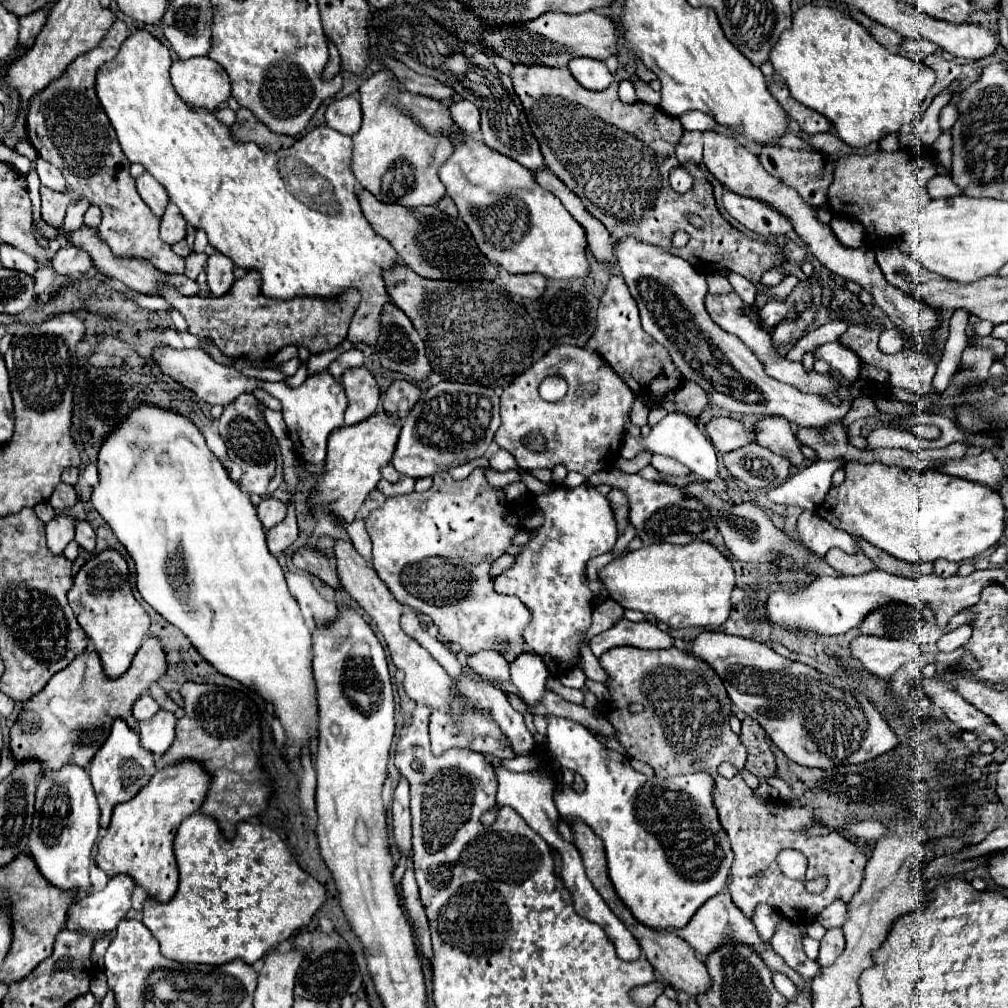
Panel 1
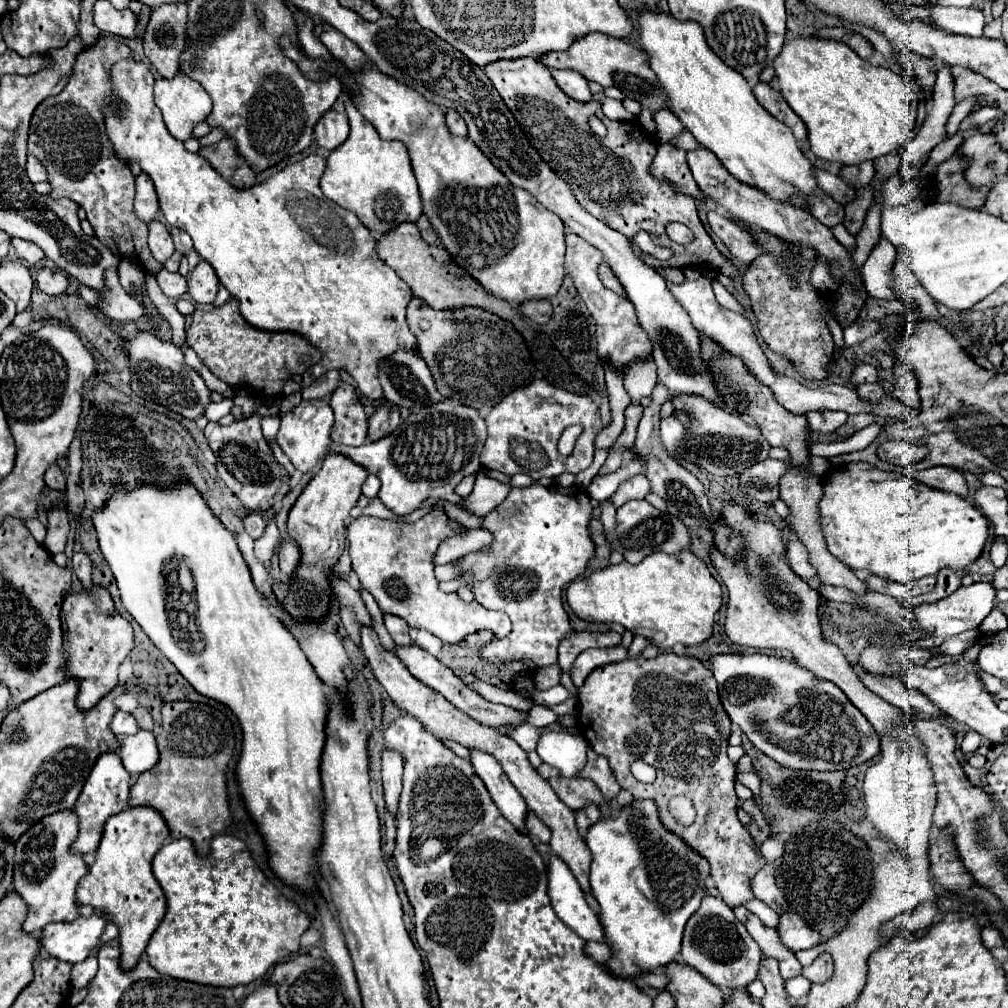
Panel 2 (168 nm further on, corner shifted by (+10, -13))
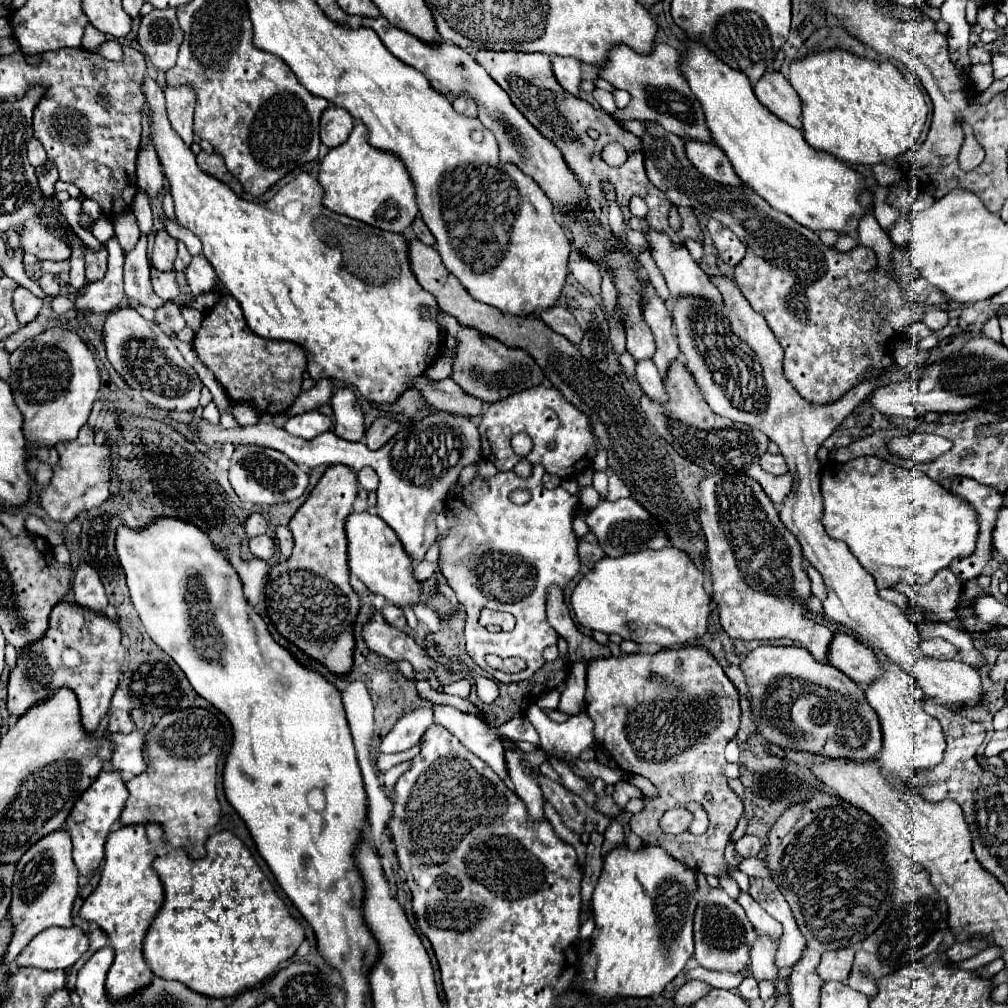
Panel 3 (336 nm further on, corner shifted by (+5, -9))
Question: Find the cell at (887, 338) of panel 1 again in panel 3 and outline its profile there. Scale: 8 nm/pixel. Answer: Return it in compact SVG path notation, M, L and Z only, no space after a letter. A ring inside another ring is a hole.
M710 276L710 280L720 290L722 304L716 304L714 300L696 298L696 296L678 296L672 306L672 320L676 326L676 338L678 338L680 352L684 354L686 368L694 376L696 386L700 388L708 406L724 418L748 424L750 428L756 428L756 430L762 430L772 442L778 444L782 456L786 458L788 470L794 476L794 486L784 500L784 506L780 510L780 520L798 538L802 552L804 552L804 558L822 574L822 578L826 582L826 588L828 588L828 598L824 600L826 616L832 618L834 622L840 622L840 624L856 630L870 646L882 650L892 662L896 662L908 674L912 674L928 700L938 702L938 704L952 702L952 704L972 708L976 702L980 702L980 690L982 690L978 670L972 668L970 664L960 662L960 660L936 660L936 658L924 656L924 652L920 652L916 626L906 618L906 614L896 604L886 602L878 596L878 588L874 584L874 578L860 566L860 562L852 556L852 552L848 550L848 546L844 542L828 538L828 534L824 532L824 526L820 522L822 496L820 496L820 462L816 458L816 452L822 446L822 442L836 430L836 426L874 390L876 378L858 384L856 388L852 388L848 394L844 394L840 400L836 400L832 404L812 404L812 402L804 400L784 376L784 370L782 370L784 352L782 352L782 346L778 344L776 336L768 328L764 316L752 310L752 306L740 294L734 280L730 280L726 276Z

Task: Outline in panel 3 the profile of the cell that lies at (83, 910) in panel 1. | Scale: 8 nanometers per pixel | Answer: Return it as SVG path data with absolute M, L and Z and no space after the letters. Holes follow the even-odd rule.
M48 928L40 932L32 942L18 954L16 964L20 968L40 970L66 970L88 950L88 936L72 928Z

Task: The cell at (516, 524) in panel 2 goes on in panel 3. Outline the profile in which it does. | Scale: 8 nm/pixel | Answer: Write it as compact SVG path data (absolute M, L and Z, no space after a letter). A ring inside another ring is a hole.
M536 464L532 466L532 474L528 478L520 478L516 472L498 472L492 478L482 478L480 474L474 476L470 484L456 484L454 492L450 488L448 492L448 510L456 516L452 528L438 540L440 546L440 572L444 574L448 586L454 590L458 604L466 612L466 650L470 658L484 668L492 678L498 682L522 682L528 680L536 670L542 668L544 658L542 652L544 648L556 644L556 630L548 624L546 620L546 592L552 584L558 584L560 588L570 582L578 570L580 570L580 560L578 560L578 540L572 532L572 514L574 508L578 506L578 496L568 494L564 488L554 488L546 490L542 486L542 476L544 476L544 466ZM512 490L530 490L532 500L524 506L516 506L510 500ZM480 608L492 608L492 610L504 610L510 612L516 618L516 626L512 632L500 632L500 634L490 634L486 628L478 624L478 612ZM486 654L498 654L500 658L524 658L528 662L528 668L520 674L504 674L498 670L488 668L486 664Z

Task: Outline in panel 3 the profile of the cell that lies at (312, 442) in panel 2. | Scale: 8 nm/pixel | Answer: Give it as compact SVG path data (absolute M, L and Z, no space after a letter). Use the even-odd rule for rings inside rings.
M312 410L312 412L290 418L284 428L294 436L300 436L304 440L312 440L312 438L320 436L322 432L326 432L330 428L330 424L332 422L328 416L320 414L318 410Z

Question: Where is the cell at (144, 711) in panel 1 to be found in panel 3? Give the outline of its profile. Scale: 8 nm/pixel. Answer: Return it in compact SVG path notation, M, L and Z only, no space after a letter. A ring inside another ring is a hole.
M114 710L112 714L110 714L110 720L108 720L108 732L112 734L112 732L122 732L122 734L126 734L126 732L132 732L134 730L134 722L132 722L132 718L130 718L130 714L128 712L124 712L124 710Z

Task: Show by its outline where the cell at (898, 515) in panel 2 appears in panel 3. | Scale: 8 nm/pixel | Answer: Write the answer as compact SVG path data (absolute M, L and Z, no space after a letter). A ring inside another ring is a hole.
M872 456L830 462L822 468L820 492L824 498L822 524L826 534L834 540L846 542L862 568L874 576L878 588L890 588L898 582L928 584L938 570L950 564L952 558L970 556L974 552L978 538L978 516L974 508L922 472L900 468Z

